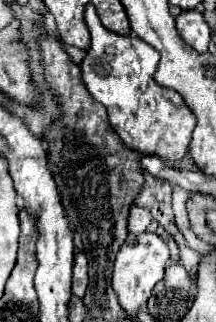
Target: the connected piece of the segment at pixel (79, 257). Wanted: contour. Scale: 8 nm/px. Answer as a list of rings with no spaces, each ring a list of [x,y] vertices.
[[[84,252],[74,254],[74,276],[72,276],[72,294],[84,296],[88,286],[88,260]]]

